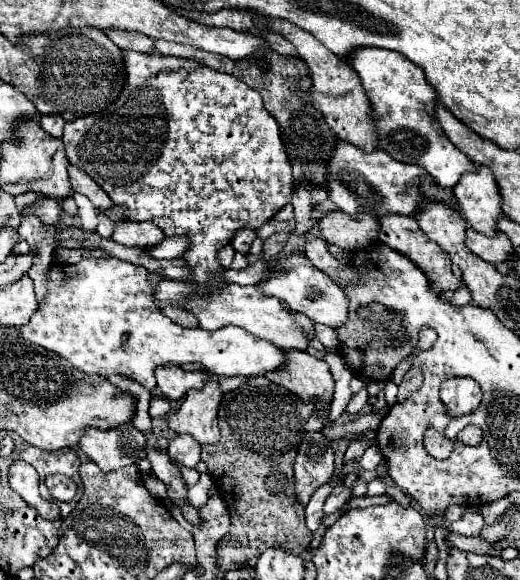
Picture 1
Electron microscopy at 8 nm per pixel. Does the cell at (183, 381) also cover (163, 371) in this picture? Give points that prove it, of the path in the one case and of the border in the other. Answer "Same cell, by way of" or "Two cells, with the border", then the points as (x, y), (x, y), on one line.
Same cell, by way of (173, 377)

